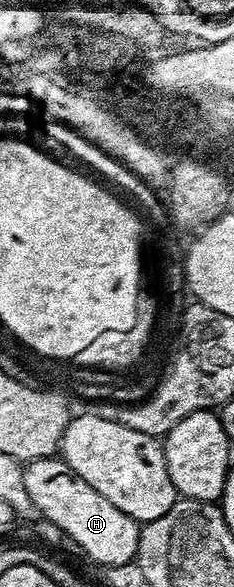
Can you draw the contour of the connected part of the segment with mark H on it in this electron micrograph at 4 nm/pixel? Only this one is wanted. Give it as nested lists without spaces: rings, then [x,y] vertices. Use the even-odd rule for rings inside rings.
[[[40,457],[38,461],[26,462],[23,469],[23,478],[25,479],[25,491],[29,491],[29,499],[33,499],[36,510],[44,518],[52,521],[62,533],[71,536],[78,545],[78,548],[84,553],[87,552],[100,567],[110,565],[129,564],[135,561],[135,552],[139,550],[139,530],[140,522],[131,517],[127,517],[105,495],[93,491],[85,479],[81,479],[69,468],[61,459],[55,457]]]

